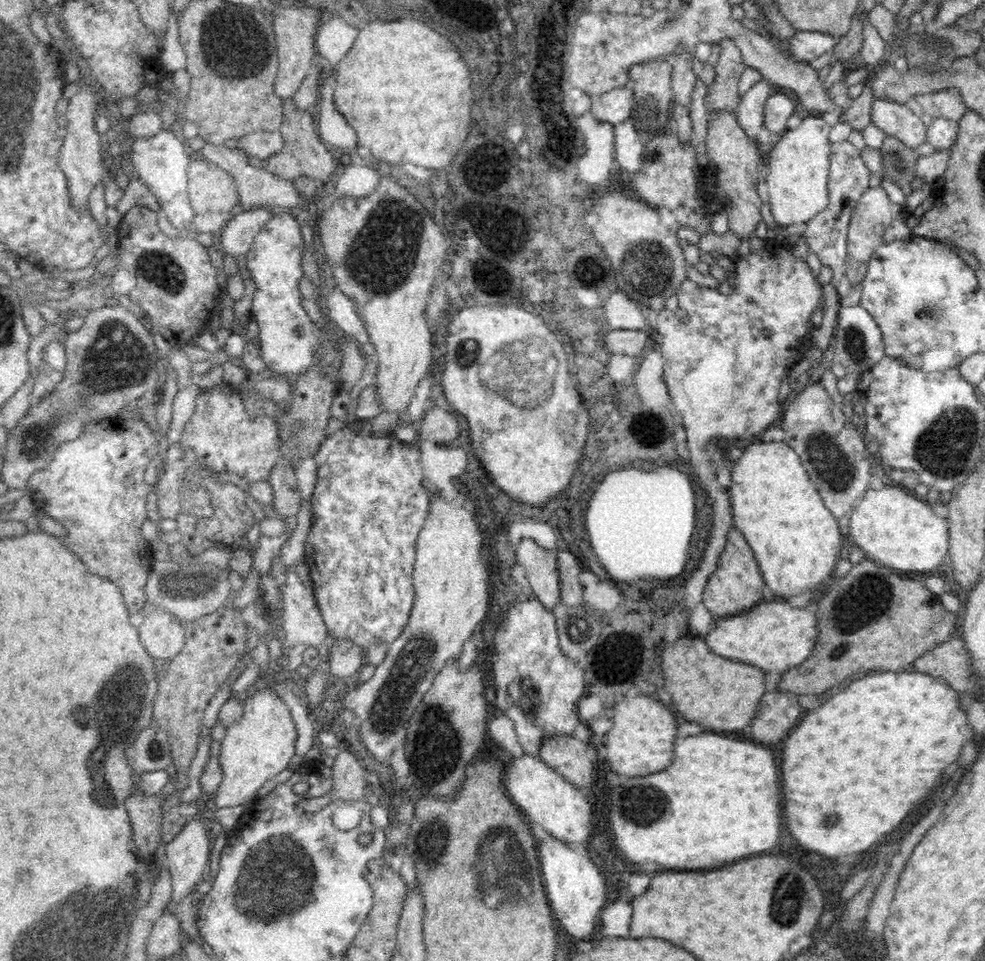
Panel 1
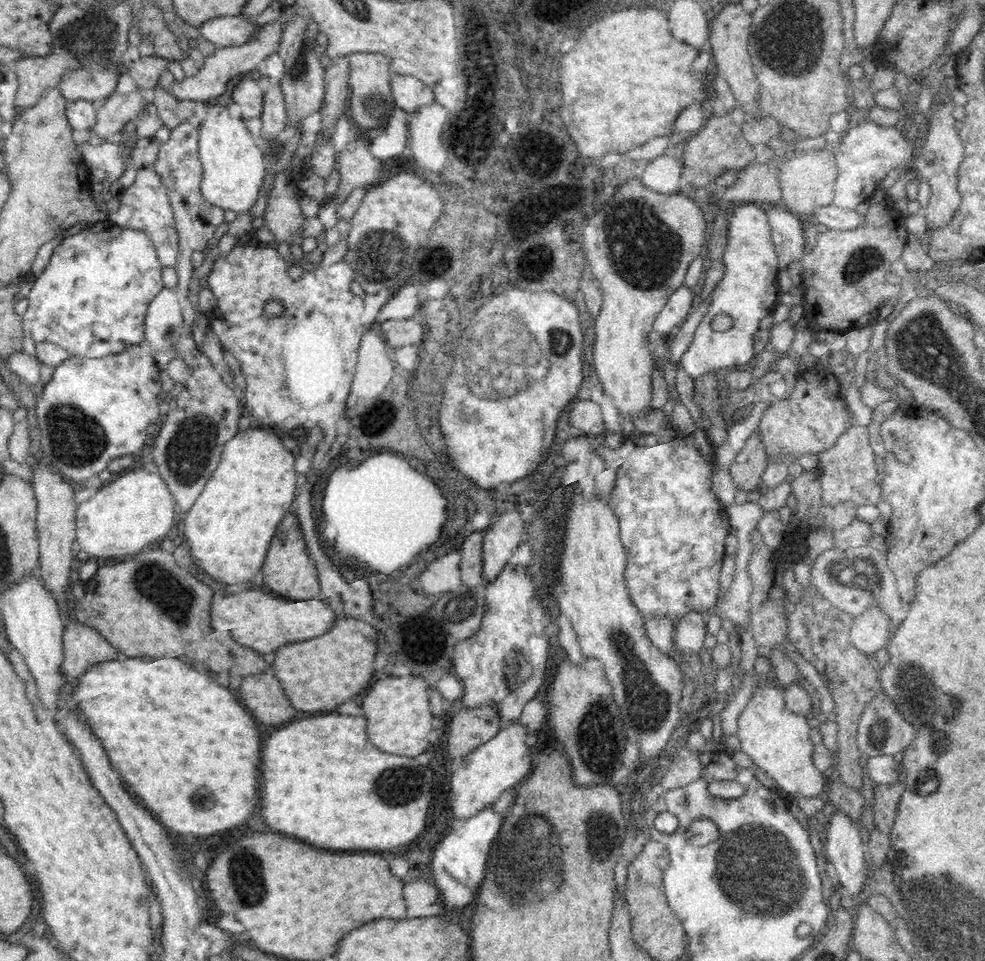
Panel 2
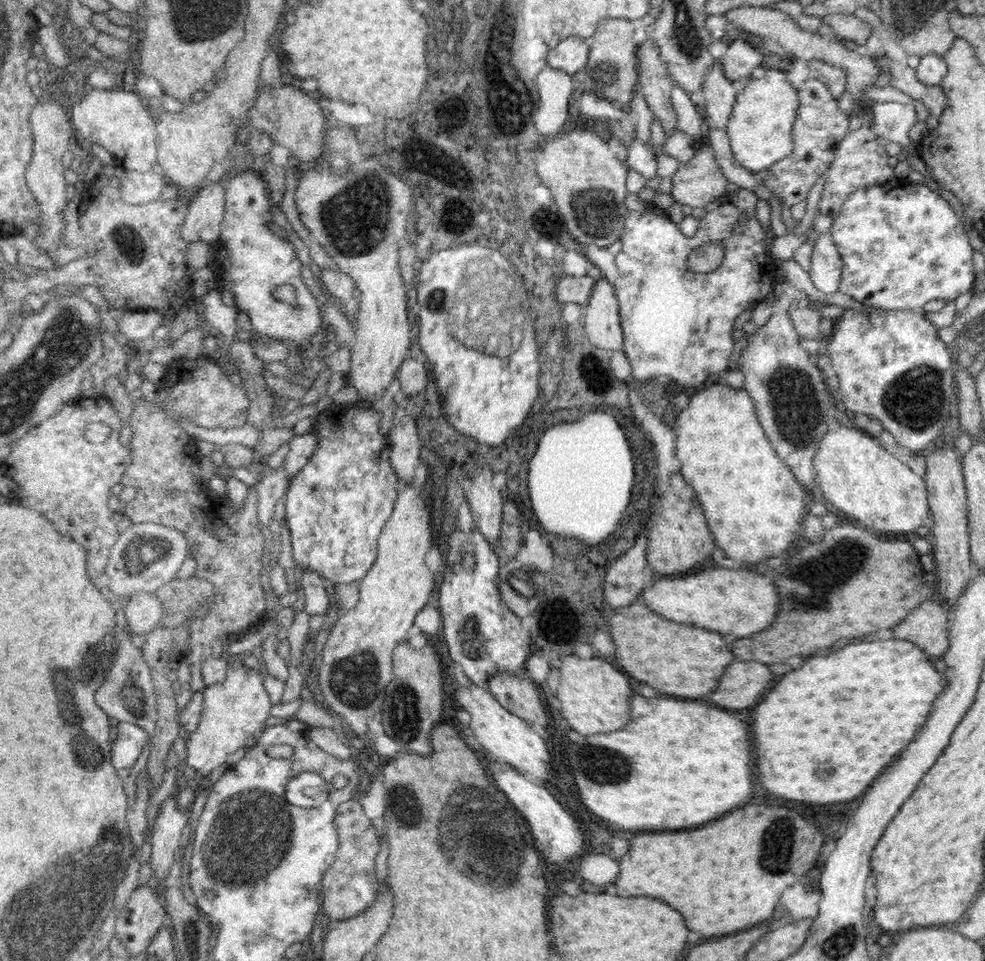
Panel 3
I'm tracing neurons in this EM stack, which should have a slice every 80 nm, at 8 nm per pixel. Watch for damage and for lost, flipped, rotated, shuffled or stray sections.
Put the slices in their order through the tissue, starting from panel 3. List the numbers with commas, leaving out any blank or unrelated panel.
3, 2, 1

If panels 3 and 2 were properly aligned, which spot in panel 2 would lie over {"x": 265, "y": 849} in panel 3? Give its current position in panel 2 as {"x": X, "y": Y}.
{"x": 743, "y": 889}

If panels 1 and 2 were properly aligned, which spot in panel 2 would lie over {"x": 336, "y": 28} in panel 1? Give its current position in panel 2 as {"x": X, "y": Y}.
{"x": 689, "y": 18}

